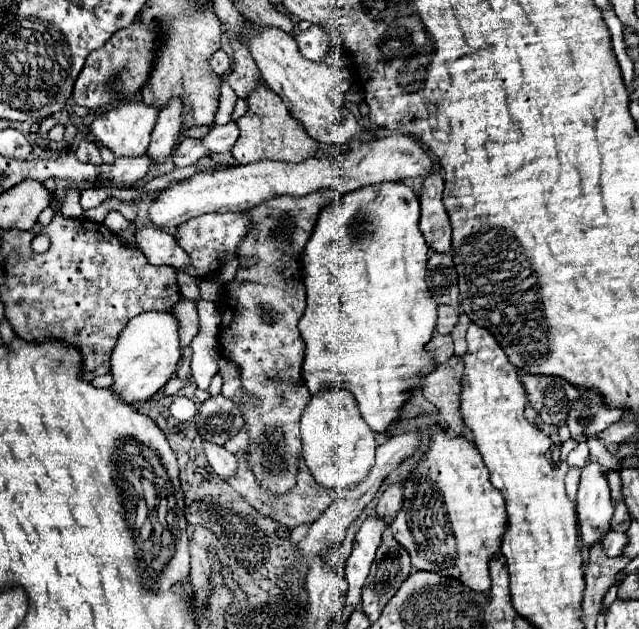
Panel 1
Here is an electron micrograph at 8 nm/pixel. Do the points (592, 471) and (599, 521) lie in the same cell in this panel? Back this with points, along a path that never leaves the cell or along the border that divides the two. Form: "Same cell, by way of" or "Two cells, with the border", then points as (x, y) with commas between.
Same cell, by way of (595, 515)

